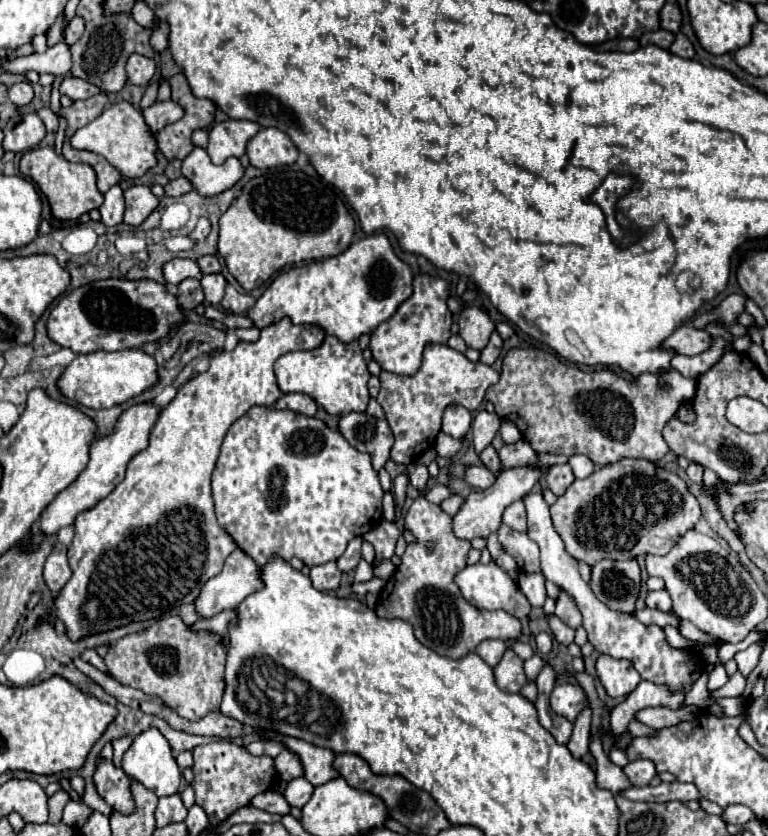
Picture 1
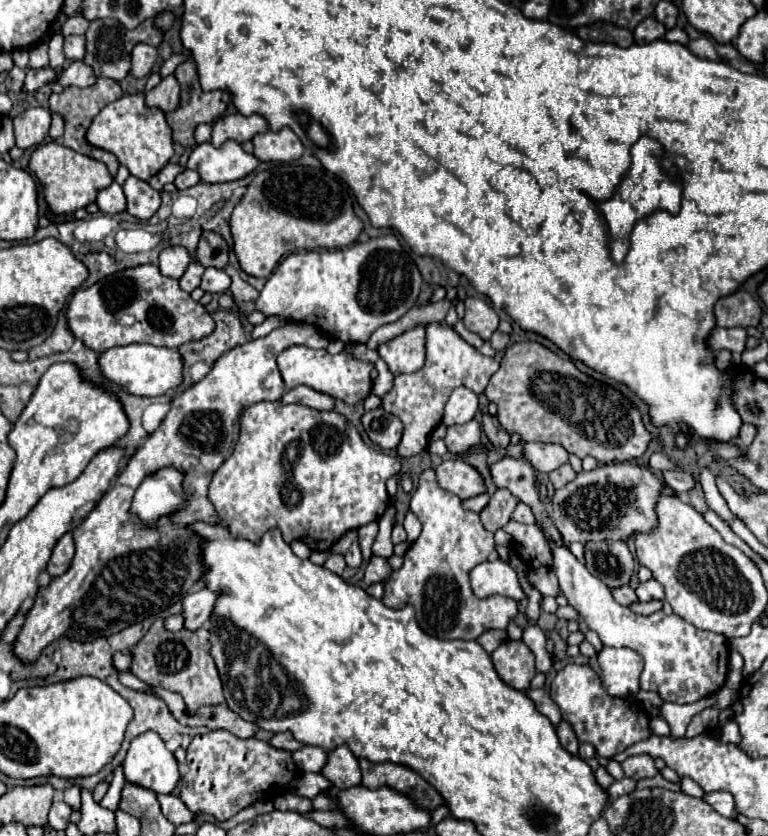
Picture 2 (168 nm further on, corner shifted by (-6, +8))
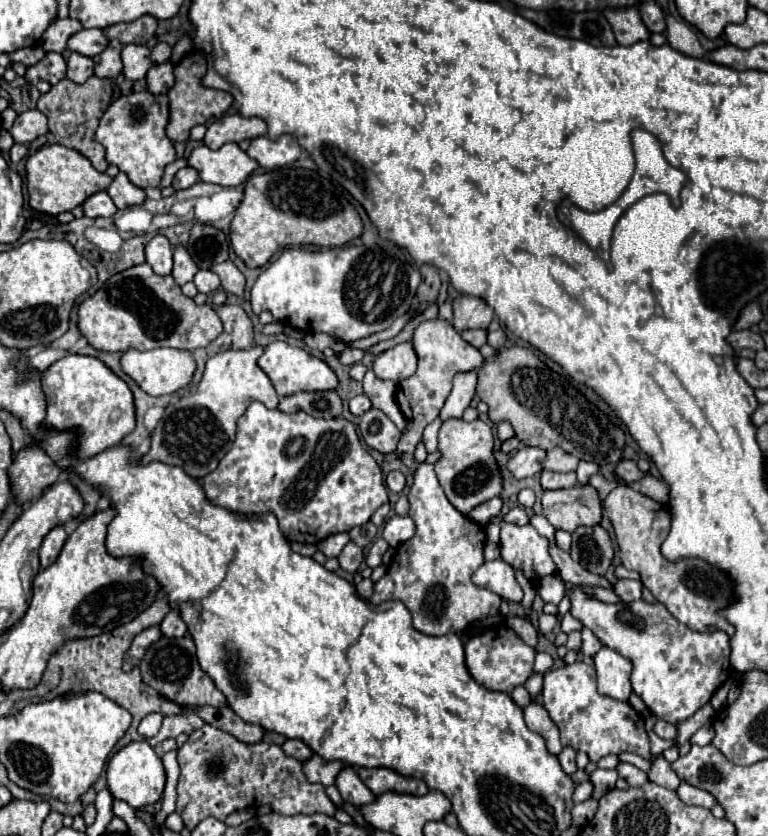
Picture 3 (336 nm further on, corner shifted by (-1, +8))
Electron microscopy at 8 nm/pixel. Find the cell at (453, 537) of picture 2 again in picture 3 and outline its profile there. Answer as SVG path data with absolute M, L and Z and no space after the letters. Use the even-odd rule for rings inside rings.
M422 462L416 472L414 472L414 484L408 492L408 500L410 500L410 516L416 522L416 534L414 538L410 538L406 544L400 544L392 556L392 562L388 566L388 572L382 580L378 580L374 584L374 594L370 598L372 604L380 604L386 600L400 600L404 602L404 606L410 610L412 620L414 620L414 628L422 634L428 636L442 636L448 632L462 632L468 630L470 624L474 624L476 620L482 620L490 614L498 614L498 606L500 606L500 596L478 588L472 584L470 576L474 574L474 570L478 566L482 566L484 562L484 542L486 542L486 534L484 530L474 524L470 518L462 516L446 498L434 466L428 462Z

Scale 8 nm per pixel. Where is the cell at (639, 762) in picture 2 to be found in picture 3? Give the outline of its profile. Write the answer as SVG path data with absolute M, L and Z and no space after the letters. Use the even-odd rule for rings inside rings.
M618 764L616 770L618 770L618 774L620 774L632 788L638 788L638 786L642 786L642 784L648 780L646 772L638 770L638 768L632 766L632 764Z

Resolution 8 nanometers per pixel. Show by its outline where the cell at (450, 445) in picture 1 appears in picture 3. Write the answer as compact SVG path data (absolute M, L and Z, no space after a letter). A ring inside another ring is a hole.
M446 420L438 434L438 452L440 460L436 462L436 474L440 486L446 492L450 504L464 516L480 506L482 502L500 496L502 492L502 474L494 458L494 436L486 422L482 420Z

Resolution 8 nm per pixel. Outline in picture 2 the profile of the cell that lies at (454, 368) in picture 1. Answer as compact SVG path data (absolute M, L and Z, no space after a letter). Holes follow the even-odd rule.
M427 324L427 360L425 366L411 374L397 374L393 378L393 388L383 396L385 410L397 416L405 430L403 438L397 446L397 454L415 456L427 450L431 432L443 420L443 408L451 392L459 386L473 390L475 394L483 394L491 376L499 370L499 362L495 358L479 354L477 348L467 344L451 326L445 324Z

